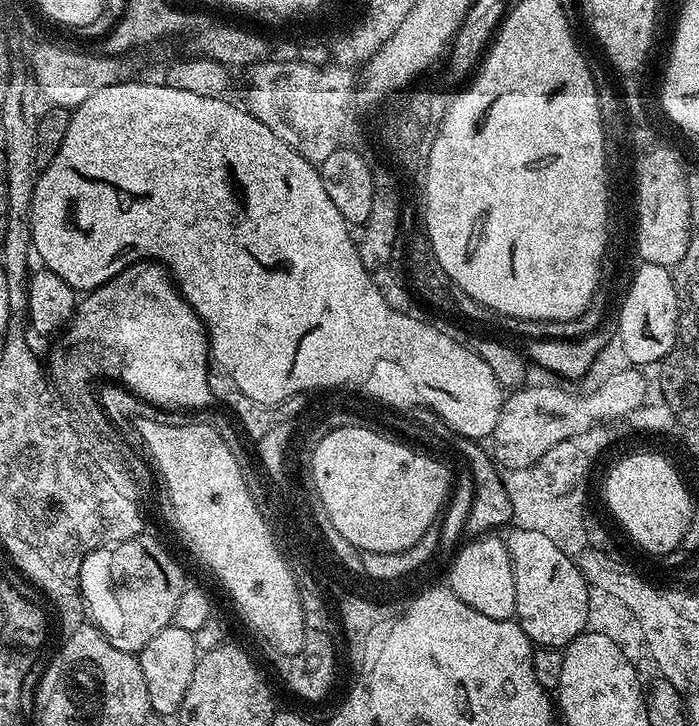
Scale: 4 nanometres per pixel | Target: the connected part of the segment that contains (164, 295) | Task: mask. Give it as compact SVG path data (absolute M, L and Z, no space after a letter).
M139 260L102 286L92 289L77 303L75 314L56 342L48 360L46 356L46 371L55 375L67 396L73 396L72 376L84 376L84 380L94 382L119 382L157 409L204 408L212 396L214 400L214 390L212 394L212 384L208 381L210 345L207 331L195 310L177 290L168 269L159 262Z

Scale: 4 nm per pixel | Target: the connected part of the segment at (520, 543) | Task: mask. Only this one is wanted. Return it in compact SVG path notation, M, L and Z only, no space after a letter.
M518 527L511 531L506 543L514 570L515 619L533 645L563 650L588 628L588 583L581 565L550 542L546 534Z

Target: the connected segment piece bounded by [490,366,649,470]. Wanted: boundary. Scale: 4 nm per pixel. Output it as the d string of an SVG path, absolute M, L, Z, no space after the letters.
M625 367L613 371L606 382L595 385L585 396L576 397L564 388L555 388L552 384L538 384L515 389L505 399L498 426L494 426L490 437L490 453L492 459L501 469L527 469L546 454L546 450L558 446L558 442L574 440L587 436L592 429L603 425L604 420L620 420L628 418L632 412L642 407L649 399L648 384L639 367Z

